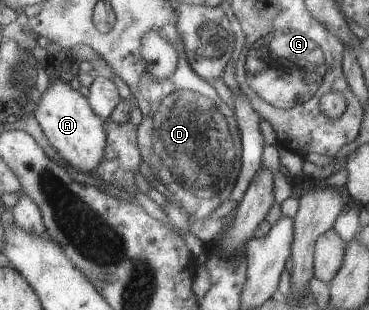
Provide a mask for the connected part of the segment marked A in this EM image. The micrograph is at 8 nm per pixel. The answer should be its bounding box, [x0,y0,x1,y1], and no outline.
[31,78,106,171]

